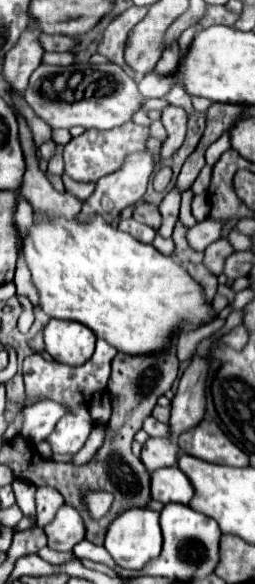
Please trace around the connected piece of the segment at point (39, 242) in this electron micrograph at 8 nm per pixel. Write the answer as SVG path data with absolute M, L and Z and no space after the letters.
M33 214L33 224L23 240L23 258L31 270L31 280L39 292L39 308L61 320L75 320L95 332L97 338L107 340L125 354L155 354L167 346L169 336L185 322L205 324L211 320L211 304L205 304L201 286L187 274L185 268L175 264L171 256L161 254L151 244L135 240L131 234L103 222L99 214L93 220L79 222L65 216Z

